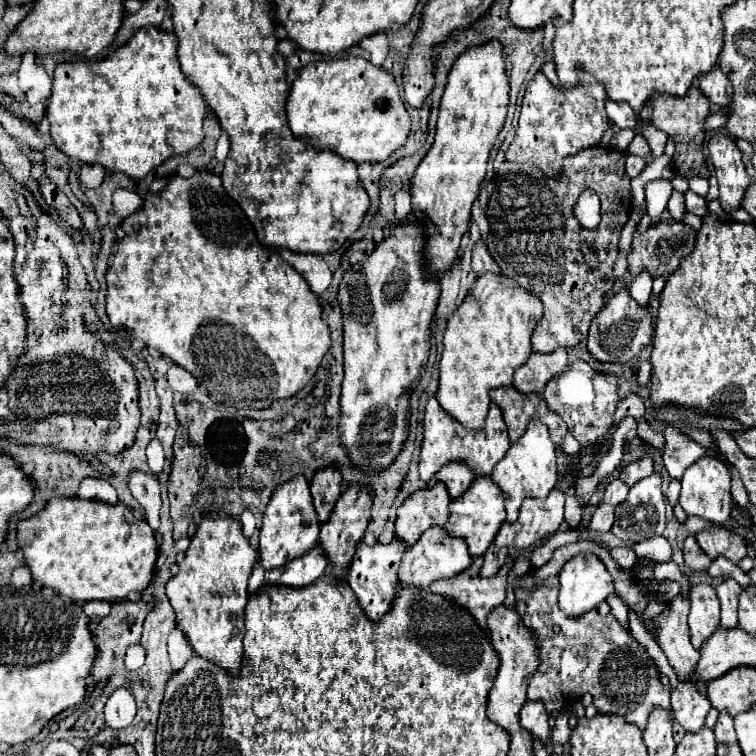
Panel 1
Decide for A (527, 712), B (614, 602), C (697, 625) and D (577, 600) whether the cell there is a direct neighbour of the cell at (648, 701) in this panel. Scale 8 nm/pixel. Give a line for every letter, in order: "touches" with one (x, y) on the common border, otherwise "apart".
A: touches (543, 702)
B: touches (615, 617)
C: apart
D: touches (563, 611)

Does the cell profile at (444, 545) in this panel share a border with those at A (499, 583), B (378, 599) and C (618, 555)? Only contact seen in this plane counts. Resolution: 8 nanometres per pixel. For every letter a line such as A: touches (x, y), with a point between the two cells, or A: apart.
A: touches (453, 575)
B: touches (400, 564)
C: apart

